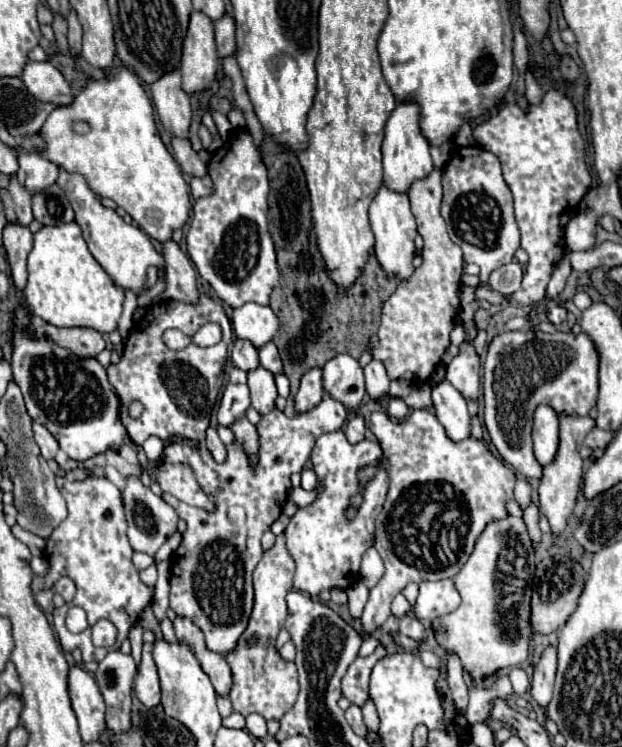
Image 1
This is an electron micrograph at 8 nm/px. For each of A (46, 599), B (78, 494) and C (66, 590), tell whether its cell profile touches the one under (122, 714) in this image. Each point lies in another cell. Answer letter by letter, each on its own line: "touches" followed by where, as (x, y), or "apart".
A: apart
B: touches (106, 654)
C: apart

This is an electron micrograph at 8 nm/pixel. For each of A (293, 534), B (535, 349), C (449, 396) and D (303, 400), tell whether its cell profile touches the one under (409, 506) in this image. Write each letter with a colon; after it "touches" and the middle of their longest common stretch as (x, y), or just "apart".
A: touches (382, 507)
B: touches (508, 465)
C: touches (446, 431)
D: apart

